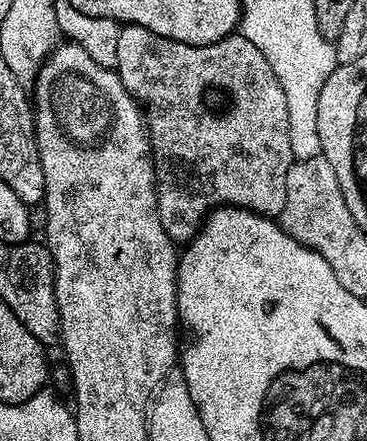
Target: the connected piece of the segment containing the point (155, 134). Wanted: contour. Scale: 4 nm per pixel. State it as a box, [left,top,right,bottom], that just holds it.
[117,25,295,243]

